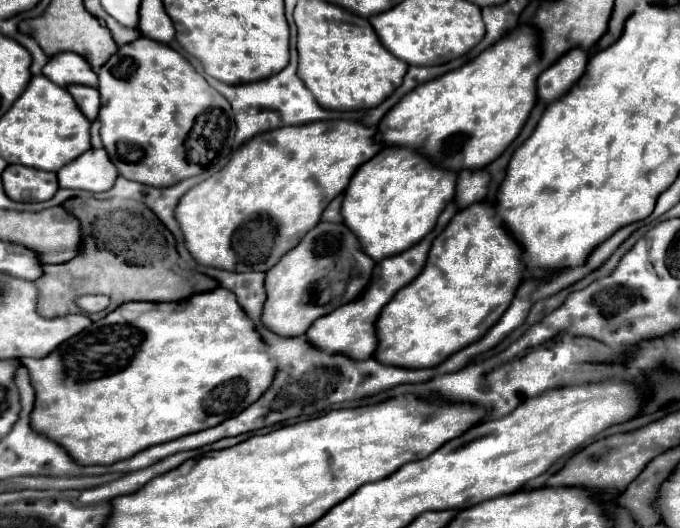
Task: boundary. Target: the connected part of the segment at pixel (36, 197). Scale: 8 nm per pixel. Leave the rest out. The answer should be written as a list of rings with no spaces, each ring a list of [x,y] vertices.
[[[8,165],[2,173],[4,191],[14,201],[48,201],[58,191],[56,173],[28,169],[24,165]]]

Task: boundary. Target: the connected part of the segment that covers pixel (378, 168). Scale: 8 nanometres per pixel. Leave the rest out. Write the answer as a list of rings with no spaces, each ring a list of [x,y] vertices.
[[[384,147],[352,177],[344,203],[344,223],[354,231],[366,255],[374,261],[392,257],[422,241],[436,225],[438,215],[454,199],[458,173],[434,167],[410,147]]]

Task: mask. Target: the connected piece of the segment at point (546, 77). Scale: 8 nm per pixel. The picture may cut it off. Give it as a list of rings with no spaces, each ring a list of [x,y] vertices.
[[[574,49],[550,65],[538,79],[538,99],[542,103],[552,103],[572,89],[588,65],[588,51]]]

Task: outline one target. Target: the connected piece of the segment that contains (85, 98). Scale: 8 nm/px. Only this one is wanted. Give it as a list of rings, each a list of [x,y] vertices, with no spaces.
[[[70,85],[68,87],[70,95],[74,97],[76,105],[80,107],[80,111],[90,119],[94,121],[98,117],[98,111],[100,111],[100,93],[96,87],[82,87],[82,85]]]

